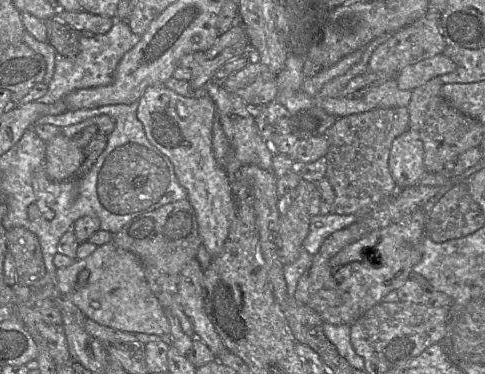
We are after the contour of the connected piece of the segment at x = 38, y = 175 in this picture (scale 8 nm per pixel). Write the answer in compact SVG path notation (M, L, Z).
M139 102L131 104L105 105L92 109L69 110L59 115L46 115L37 119L33 127L52 124L65 127L86 119L108 115L115 120L114 130L107 136L107 146L90 172L84 177L70 177L61 182L47 181L45 169L36 169L32 185L36 197L54 211L52 220L41 216L32 219L38 228L31 228L39 239L45 267L54 274L54 256L63 234L72 229L75 221L84 216L94 216L100 220L100 229L118 233L122 227L138 215L176 201L187 199L187 191L180 185L172 162L159 149L152 145L144 131L143 124L136 115Z

